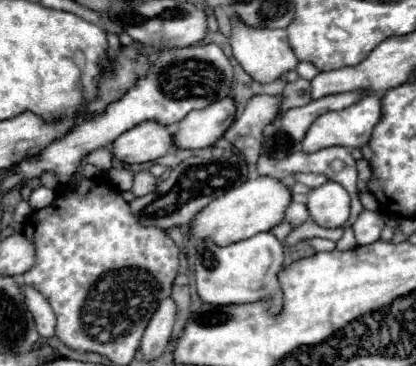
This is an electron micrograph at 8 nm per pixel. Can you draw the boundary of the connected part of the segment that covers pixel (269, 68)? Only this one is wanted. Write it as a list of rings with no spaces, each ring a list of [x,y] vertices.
[[[232,16],[232,36],[230,36],[230,44],[232,44],[232,52],[234,52],[234,58],[238,60],[238,64],[240,64],[256,82],[260,82],[260,84],[274,82],[274,80],[282,78],[286,72],[290,72],[290,70],[294,70],[294,68],[298,66],[298,58],[296,58],[296,54],[290,50],[286,30],[248,28],[248,26],[240,24],[240,22]]]

